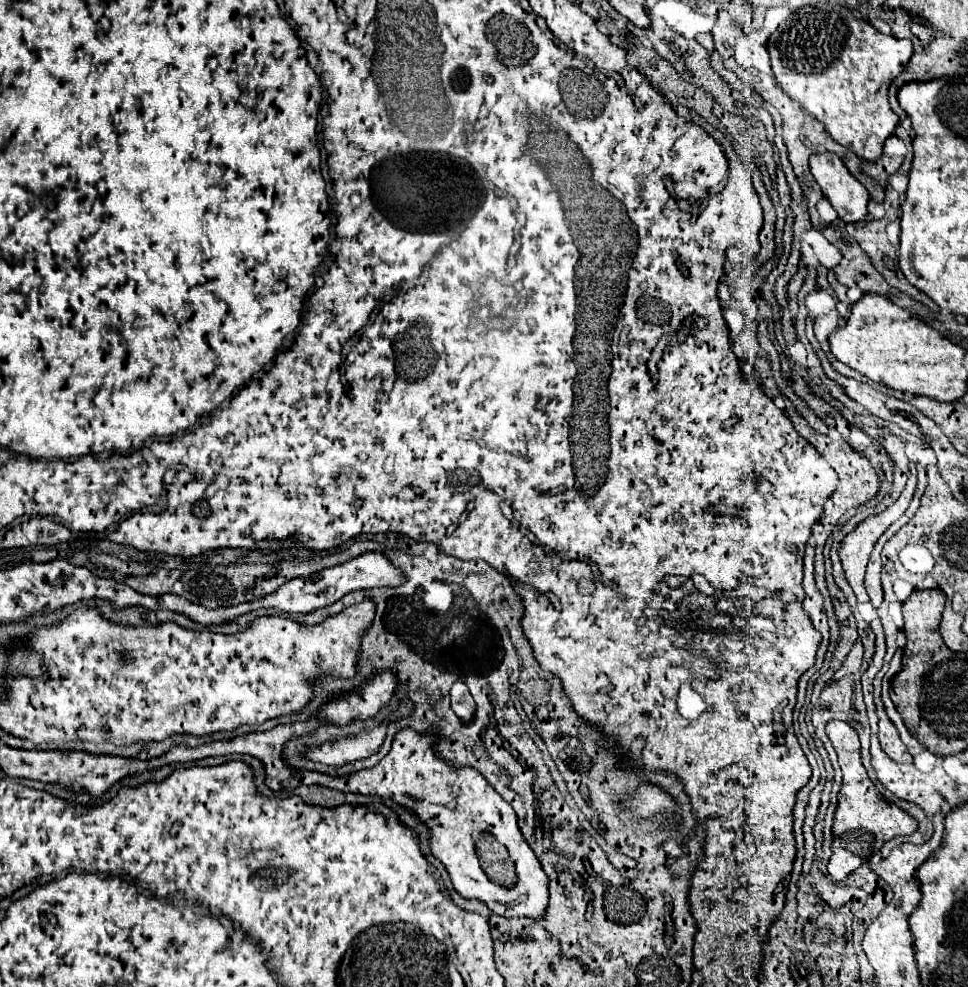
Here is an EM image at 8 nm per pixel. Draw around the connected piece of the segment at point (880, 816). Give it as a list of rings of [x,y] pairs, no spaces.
[[[830,721],[826,725],[826,733],[838,753],[838,761],[844,773],[844,783],[838,795],[838,809],[836,809],[834,827],[832,827],[834,853],[828,863],[828,873],[834,879],[846,879],[854,869],[858,869],[872,855],[876,855],[888,839],[914,833],[918,829],[918,821],[912,815],[908,815],[904,809],[900,809],[896,803],[888,801],[870,781],[864,765],[860,763],[858,733],[848,723]]]

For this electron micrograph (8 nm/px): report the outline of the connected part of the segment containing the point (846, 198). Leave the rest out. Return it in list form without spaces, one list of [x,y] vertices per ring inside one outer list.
[[[816,153],[810,157],[810,171],[820,185],[824,197],[838,211],[838,217],[846,223],[862,221],[868,211],[866,205],[870,195],[858,179],[850,175],[846,165],[836,153]]]

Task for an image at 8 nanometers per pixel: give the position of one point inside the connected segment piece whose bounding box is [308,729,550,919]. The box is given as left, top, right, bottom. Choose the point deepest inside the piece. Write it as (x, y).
(412, 775)

